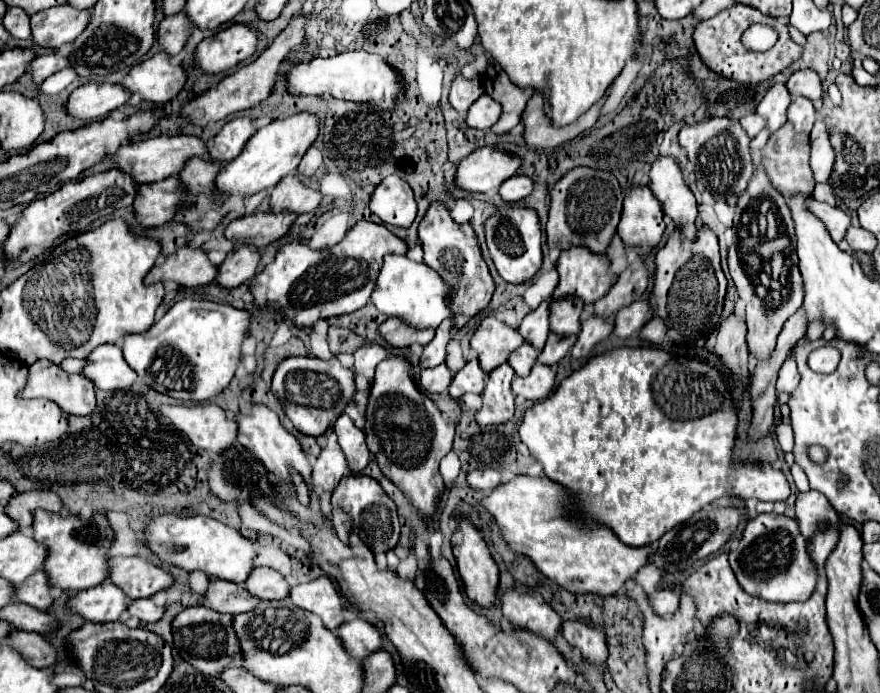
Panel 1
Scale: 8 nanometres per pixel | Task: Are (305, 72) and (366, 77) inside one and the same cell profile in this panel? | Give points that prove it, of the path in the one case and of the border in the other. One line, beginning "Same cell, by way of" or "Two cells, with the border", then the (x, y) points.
Same cell, by way of (336, 79)

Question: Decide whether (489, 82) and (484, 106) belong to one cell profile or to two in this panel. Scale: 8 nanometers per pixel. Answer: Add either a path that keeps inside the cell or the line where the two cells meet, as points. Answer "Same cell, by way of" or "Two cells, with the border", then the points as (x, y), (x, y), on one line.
Two cells, with the border (484, 94), (490, 95), (502, 107), (501, 118), (497, 121), (496, 126), (492, 128), (491, 133)

